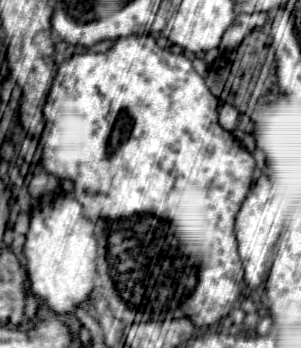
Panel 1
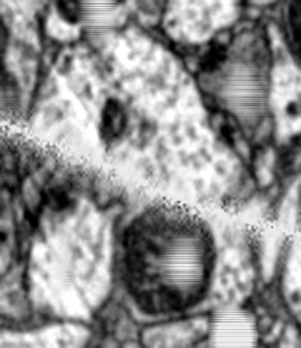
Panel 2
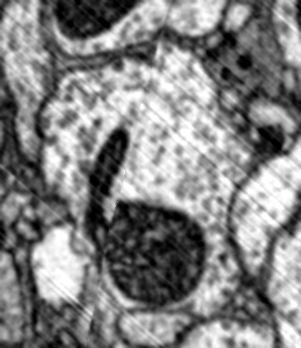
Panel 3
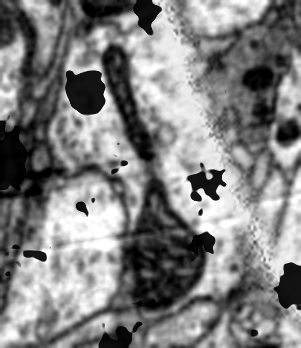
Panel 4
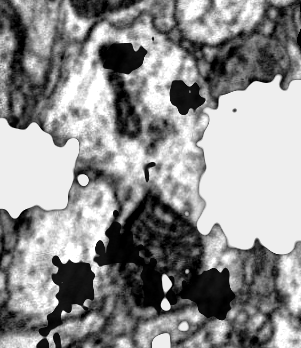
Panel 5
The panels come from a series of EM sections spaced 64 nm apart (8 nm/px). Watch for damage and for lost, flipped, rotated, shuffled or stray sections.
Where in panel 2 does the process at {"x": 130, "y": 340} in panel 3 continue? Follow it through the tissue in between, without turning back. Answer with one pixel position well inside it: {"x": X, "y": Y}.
{"x": 172, "y": 338}

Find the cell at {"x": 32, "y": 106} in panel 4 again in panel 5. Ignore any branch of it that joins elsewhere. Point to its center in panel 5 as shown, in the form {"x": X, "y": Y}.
{"x": 18, "y": 100}

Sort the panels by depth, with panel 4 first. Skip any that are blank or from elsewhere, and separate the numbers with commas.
4, 5, 2, 1, 3

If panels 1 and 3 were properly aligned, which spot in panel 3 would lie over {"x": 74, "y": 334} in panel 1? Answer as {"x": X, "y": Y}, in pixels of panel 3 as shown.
{"x": 71, "y": 347}

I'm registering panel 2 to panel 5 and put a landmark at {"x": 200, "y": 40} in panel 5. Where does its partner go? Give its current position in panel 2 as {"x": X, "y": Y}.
{"x": 189, "y": 37}

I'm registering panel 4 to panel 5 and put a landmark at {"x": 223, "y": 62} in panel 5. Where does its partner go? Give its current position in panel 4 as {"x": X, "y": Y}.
{"x": 219, "y": 55}

